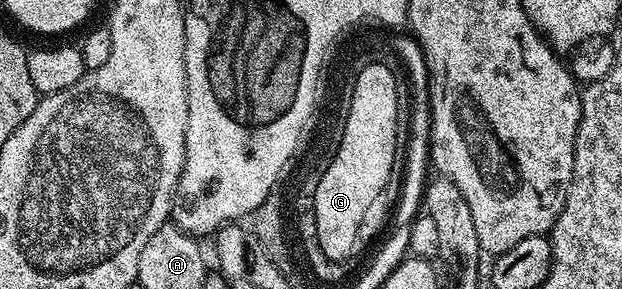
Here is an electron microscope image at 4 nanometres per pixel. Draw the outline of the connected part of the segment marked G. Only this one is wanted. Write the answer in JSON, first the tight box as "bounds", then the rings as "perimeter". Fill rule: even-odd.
{"bounds":[319,61,397,256],"perimeter":[[[379,61],[366,67],[357,68],[352,79],[352,88],[356,93],[356,105],[350,111],[350,127],[342,143],[342,152],[336,155],[334,167],[328,169],[326,179],[319,186],[319,236],[320,243],[327,246],[328,253],[337,256],[349,254],[350,247],[356,245],[356,237],[362,234],[362,228],[368,216],[375,210],[376,204],[383,198],[390,161],[395,158],[397,139],[397,93],[396,79],[384,62]]]}

